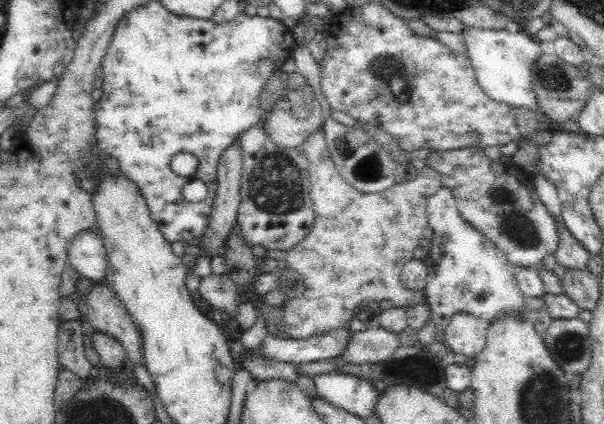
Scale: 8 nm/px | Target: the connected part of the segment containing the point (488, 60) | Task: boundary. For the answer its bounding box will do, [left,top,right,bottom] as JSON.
[463,27,545,116]

